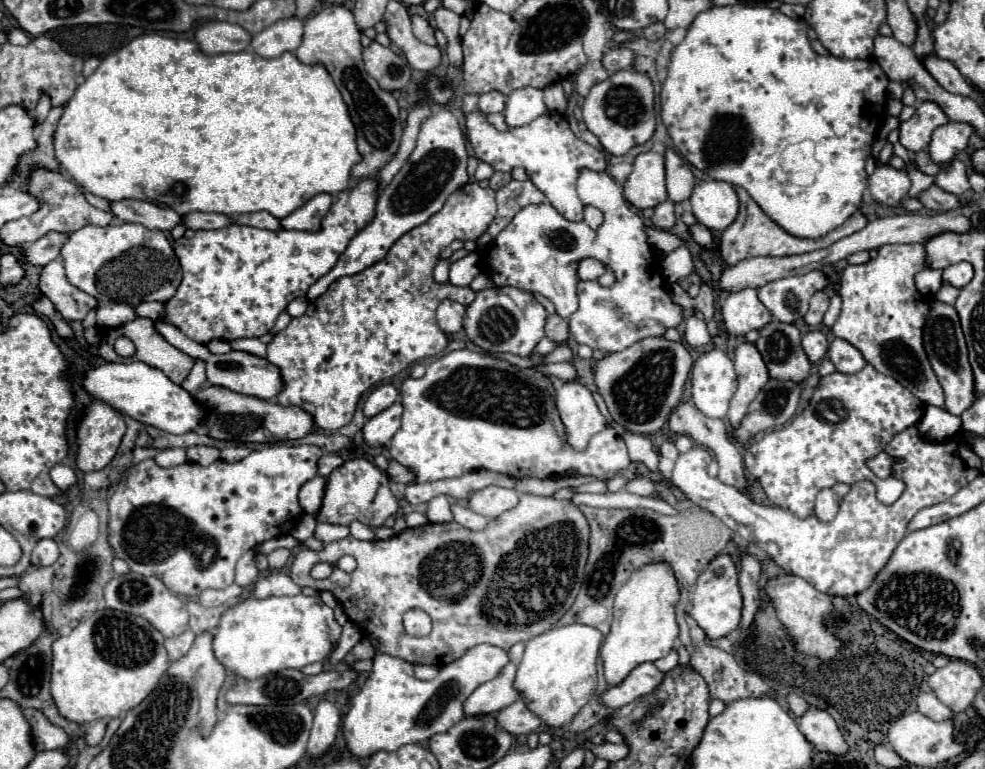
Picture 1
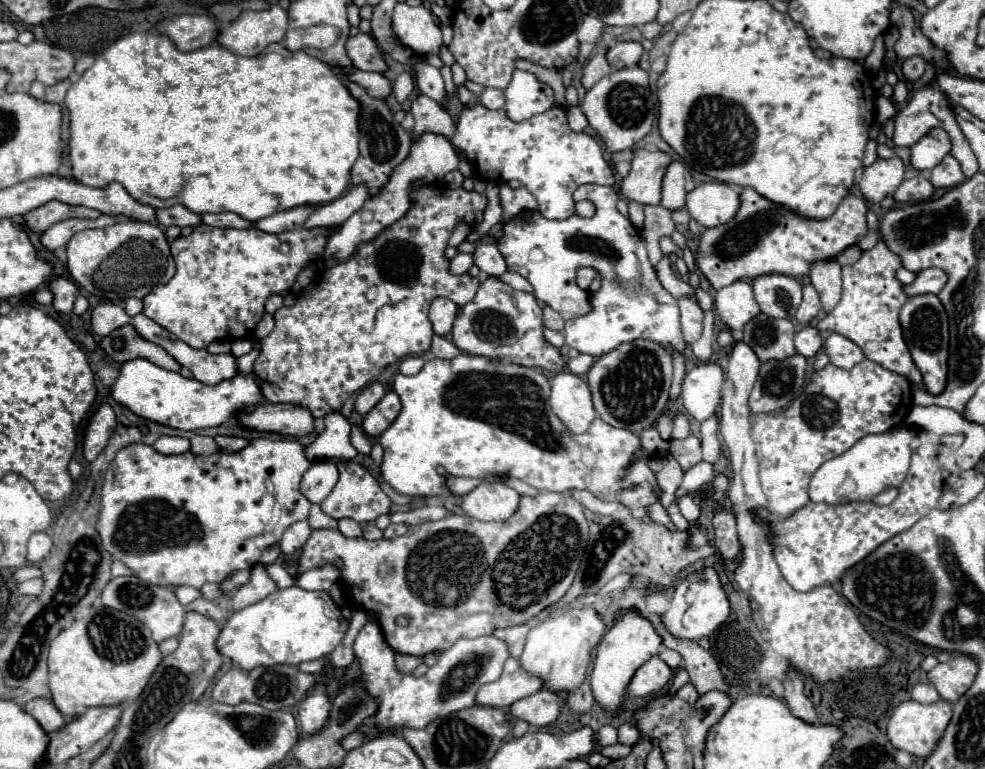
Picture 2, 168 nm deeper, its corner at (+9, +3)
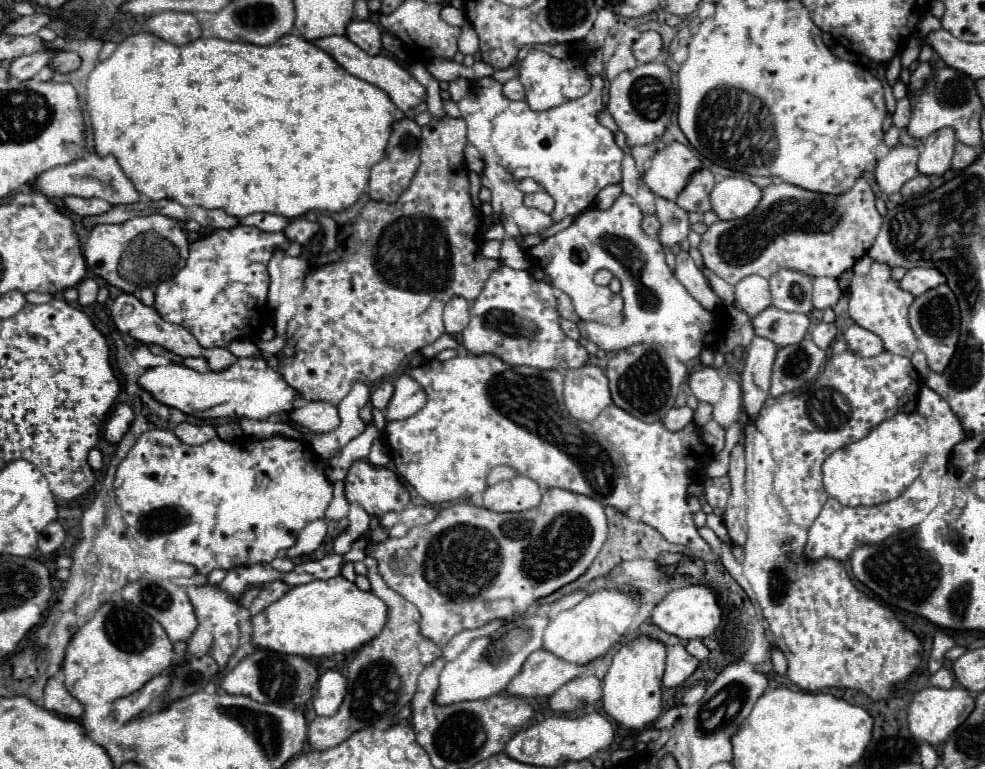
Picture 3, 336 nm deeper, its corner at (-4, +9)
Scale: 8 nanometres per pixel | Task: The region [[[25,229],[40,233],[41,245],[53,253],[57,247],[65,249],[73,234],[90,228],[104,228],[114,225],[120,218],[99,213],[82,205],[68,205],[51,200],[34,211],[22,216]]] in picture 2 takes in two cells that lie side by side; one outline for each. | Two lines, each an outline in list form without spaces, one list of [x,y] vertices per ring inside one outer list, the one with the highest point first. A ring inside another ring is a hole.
[[[51,200],[34,211],[22,216],[25,229],[32,233],[43,234],[48,227],[64,219],[98,219],[102,213],[82,205],[68,205],[61,201]]]
[[[101,214],[98,219],[64,219],[48,227],[41,235],[41,245],[53,253],[57,253],[57,247],[65,249],[73,234],[90,228],[104,228],[114,225],[120,218]]]

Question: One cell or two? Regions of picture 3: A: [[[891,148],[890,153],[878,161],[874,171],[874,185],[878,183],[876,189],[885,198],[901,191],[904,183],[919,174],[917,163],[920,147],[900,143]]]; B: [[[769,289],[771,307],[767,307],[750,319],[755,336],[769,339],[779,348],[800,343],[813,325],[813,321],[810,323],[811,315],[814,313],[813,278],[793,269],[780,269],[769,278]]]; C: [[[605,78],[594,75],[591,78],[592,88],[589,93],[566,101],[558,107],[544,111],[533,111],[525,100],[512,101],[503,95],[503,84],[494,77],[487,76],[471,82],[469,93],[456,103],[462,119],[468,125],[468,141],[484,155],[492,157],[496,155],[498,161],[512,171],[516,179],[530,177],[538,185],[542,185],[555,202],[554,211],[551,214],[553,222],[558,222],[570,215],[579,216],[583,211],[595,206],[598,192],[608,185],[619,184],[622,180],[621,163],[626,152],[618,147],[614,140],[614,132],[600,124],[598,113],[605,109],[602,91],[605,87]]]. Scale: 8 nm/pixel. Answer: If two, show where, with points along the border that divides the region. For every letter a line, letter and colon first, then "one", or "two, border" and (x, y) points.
A: one
B: two, border (771, 306), (791, 311), (810, 315)
C: one

